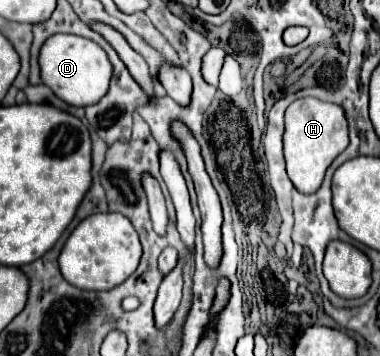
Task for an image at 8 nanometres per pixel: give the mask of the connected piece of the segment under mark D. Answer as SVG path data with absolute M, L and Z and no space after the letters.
M54 34L44 42L40 50L40 70L44 84L72 106L96 104L108 92L112 78L112 64L106 52L96 42L74 34Z

